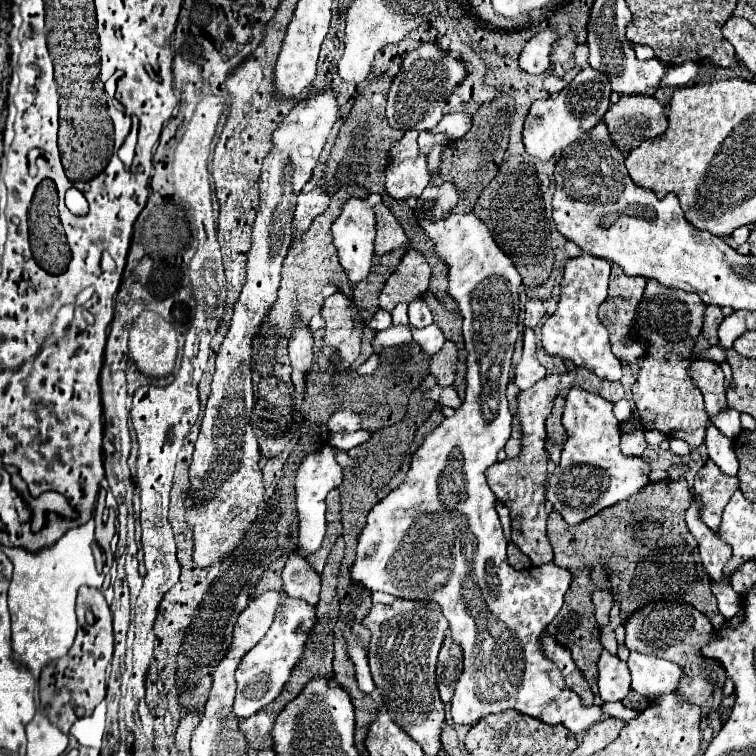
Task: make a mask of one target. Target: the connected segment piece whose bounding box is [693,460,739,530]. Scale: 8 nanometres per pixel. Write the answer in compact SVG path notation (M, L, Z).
M712 460L711 464L707 464L707 468L703 468L699 472L699 478L701 480L698 480L696 477L695 482L693 482L693 490L703 500L701 520L709 528L717 530L725 504L729 502L729 498L733 496L733 492L739 488L739 478L723 474L721 468Z

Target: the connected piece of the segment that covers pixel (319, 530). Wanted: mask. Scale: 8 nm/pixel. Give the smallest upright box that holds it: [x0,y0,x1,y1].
[297,445,343,556]

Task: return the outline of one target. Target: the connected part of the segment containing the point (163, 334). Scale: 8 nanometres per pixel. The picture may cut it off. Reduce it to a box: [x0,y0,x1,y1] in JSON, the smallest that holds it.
[129,310,177,378]

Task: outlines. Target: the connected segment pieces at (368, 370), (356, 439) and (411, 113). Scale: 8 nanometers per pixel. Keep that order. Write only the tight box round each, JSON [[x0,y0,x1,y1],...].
[[357,352,381,374],[329,430,371,450],[387,44,467,130]]

